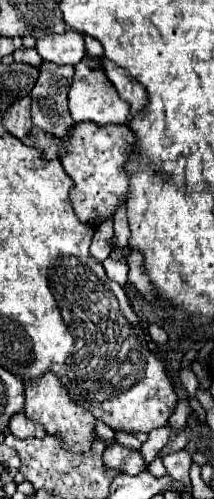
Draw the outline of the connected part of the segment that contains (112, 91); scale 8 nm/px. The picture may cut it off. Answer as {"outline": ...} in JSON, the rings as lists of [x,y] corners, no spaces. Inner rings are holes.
{"outline":[[[82,58],[76,66],[74,66],[74,82],[70,86],[68,98],[70,98],[70,114],[74,118],[74,122],[94,122],[98,126],[106,126],[106,124],[126,124],[128,114],[130,114],[130,106],[128,102],[124,102],[116,88],[110,84],[110,80],[106,78],[106,74],[102,72],[100,60],[98,58]]]}

